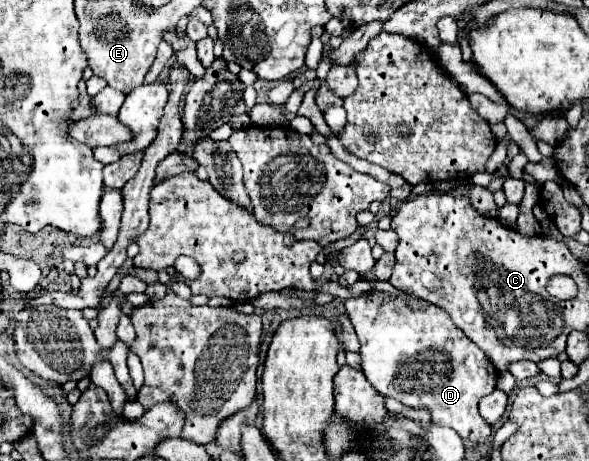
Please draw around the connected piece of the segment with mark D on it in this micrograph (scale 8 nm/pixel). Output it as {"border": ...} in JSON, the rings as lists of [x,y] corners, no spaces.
{"border":[[[371,292],[369,296],[345,300],[347,316],[359,338],[359,356],[361,356],[361,372],[373,384],[373,388],[385,398],[395,398],[411,408],[429,408],[433,420],[441,426],[453,428],[463,440],[485,444],[491,436],[491,426],[479,416],[477,404],[485,394],[491,394],[497,384],[497,370],[487,360],[487,354],[473,344],[463,330],[455,328],[447,312],[437,306],[429,306],[429,310],[411,310],[405,302],[397,302],[389,298],[385,292]]]}

